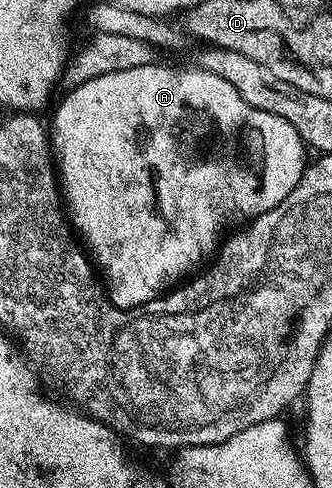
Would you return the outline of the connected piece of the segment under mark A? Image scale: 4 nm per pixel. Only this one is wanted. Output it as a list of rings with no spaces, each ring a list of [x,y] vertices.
[[[153,63],[88,79],[87,82],[73,86],[69,92],[71,93],[55,107],[54,122],[49,122],[48,125],[52,153],[56,158],[56,173],[60,178],[60,193],[64,198],[69,224],[88,250],[104,282],[106,296],[118,309],[135,309],[147,305],[149,301],[155,301],[179,283],[185,282],[199,268],[197,265],[201,261],[209,262],[215,256],[216,250],[231,230],[245,226],[264,211],[272,211],[272,207],[288,199],[292,187],[300,183],[308,164],[308,146],[296,127],[288,123],[288,119],[280,119],[280,115],[272,115],[272,111],[260,111],[244,103],[244,99],[240,99],[240,91],[236,91],[236,87],[232,87],[232,83],[226,79],[220,79],[220,75],[212,75],[212,71],[197,67],[173,69],[170,65]]]

